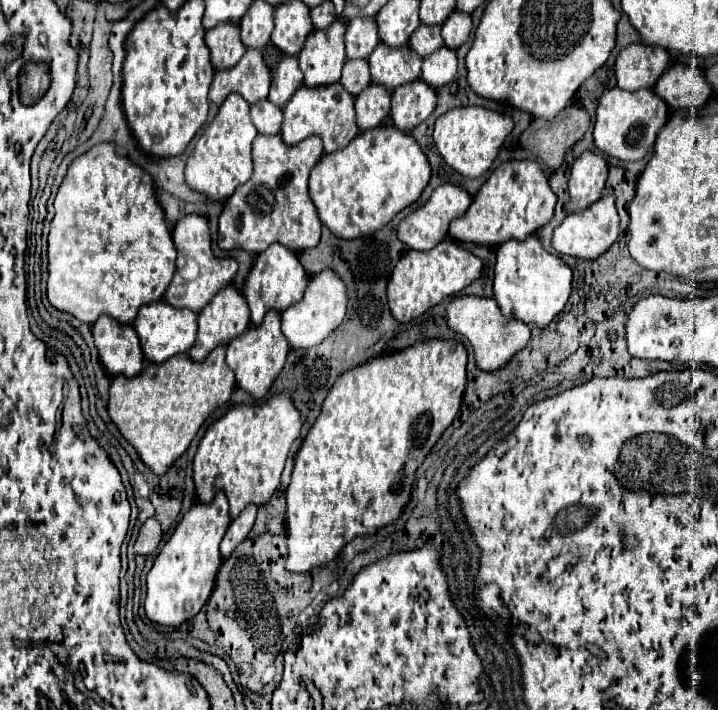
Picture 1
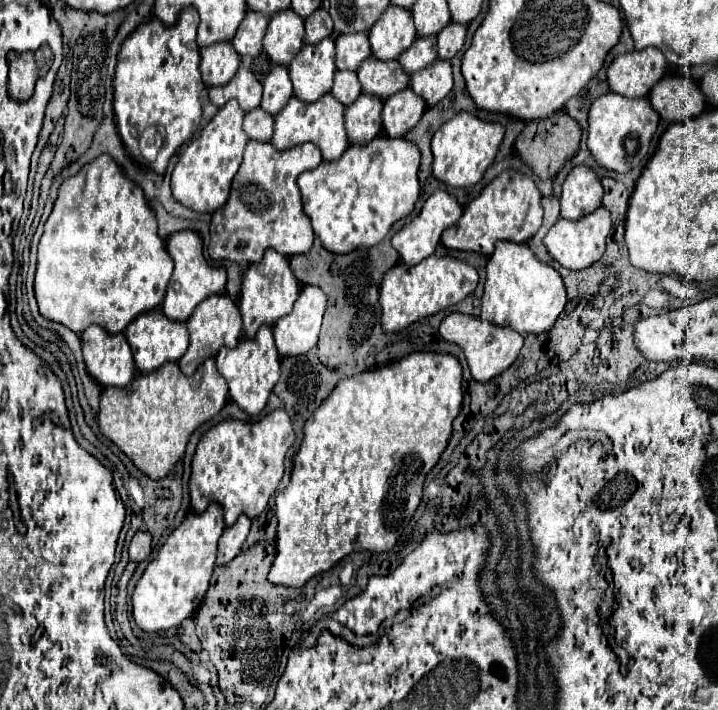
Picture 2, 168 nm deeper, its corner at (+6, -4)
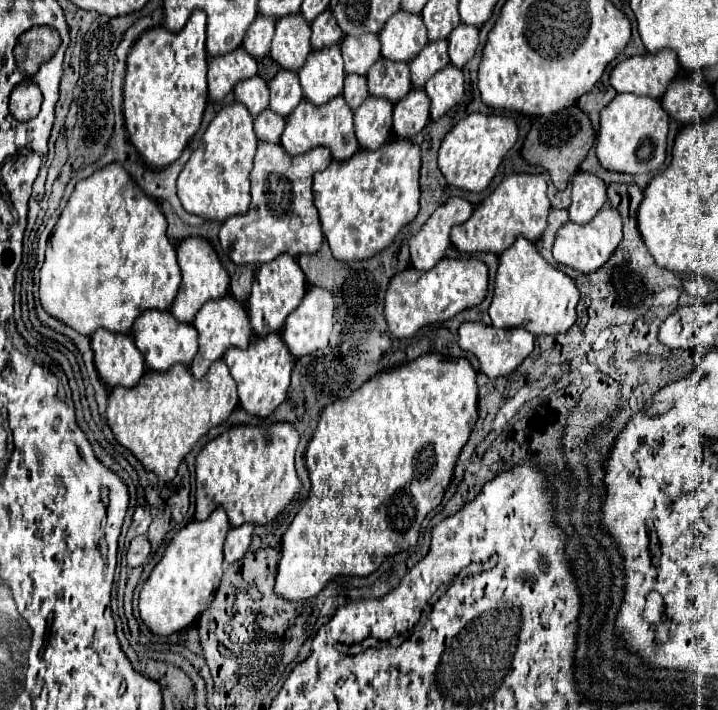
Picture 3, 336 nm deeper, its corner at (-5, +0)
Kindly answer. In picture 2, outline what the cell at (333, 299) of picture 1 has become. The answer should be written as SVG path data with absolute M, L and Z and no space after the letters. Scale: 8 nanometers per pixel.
M306 285L300 291L292 313L280 317L272 325L276 347L282 357L304 355L316 347L326 305L328 297L318 285Z

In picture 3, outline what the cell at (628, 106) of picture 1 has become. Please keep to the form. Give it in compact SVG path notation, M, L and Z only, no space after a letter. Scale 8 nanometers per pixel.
M617 95L601 111L601 129L597 135L595 153L603 169L617 173L649 173L663 165L667 153L667 127L669 115L659 101L651 97Z

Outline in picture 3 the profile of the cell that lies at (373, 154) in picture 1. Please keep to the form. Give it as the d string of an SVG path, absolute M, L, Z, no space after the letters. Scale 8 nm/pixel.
M397 139L389 141L377 151L357 151L351 159L331 165L325 171L319 171L313 177L313 197L319 211L323 235L329 241L331 253L337 261L363 261L383 249L387 249L397 233L411 223L419 213L419 169L421 169L421 151L415 143Z

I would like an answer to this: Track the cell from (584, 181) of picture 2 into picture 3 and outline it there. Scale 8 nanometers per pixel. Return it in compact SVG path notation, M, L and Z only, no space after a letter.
M579 171L571 183L573 203L569 207L569 217L573 223L587 223L595 213L607 203L607 185L593 173Z

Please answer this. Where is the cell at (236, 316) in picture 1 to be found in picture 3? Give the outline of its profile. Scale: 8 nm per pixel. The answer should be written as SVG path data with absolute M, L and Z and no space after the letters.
M225 295L221 299L205 303L201 307L201 311L195 315L193 325L199 331L199 351L197 351L197 355L191 363L191 373L193 373L195 379L201 379L207 373L209 365L225 355L227 347L245 349L251 343L251 337L253 337L253 329L249 325L247 311L245 311L243 303L235 303L235 299L231 299L231 295Z

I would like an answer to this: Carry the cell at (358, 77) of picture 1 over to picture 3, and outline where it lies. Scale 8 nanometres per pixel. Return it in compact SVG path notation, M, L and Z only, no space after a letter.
M347 75L345 77L345 87L343 87L343 97L347 101L347 105L355 111L367 97L367 79L359 77L359 75Z

